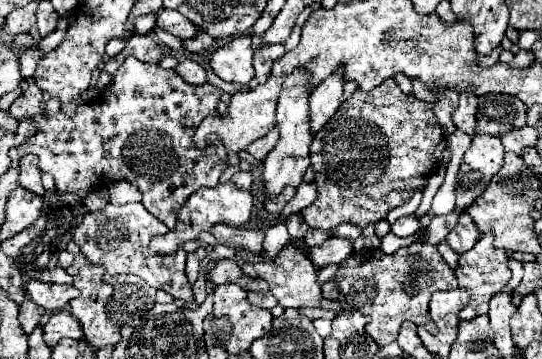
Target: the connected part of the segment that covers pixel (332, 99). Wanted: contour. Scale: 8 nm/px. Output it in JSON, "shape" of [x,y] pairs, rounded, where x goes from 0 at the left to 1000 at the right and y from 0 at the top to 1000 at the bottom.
{"shape":[[[611,206],[600,228],[592,228],[570,267],[570,351],[574,373],[585,373],[607,329],[625,306],[633,284],[633,217],[629,206]]]}

